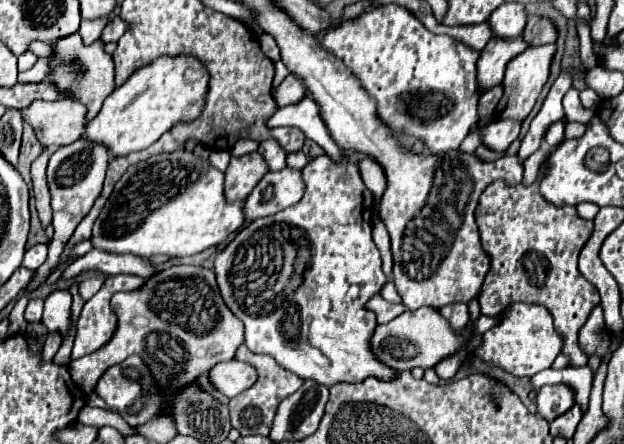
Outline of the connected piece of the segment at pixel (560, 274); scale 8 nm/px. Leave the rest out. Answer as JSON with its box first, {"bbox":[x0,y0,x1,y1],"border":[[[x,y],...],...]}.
{"bbox":[475,182,599,368],"border":[[[493,182],[491,186],[485,188],[485,192],[479,198],[479,206],[475,210],[475,222],[479,226],[481,246],[491,258],[491,268],[485,276],[485,282],[479,294],[481,314],[495,316],[499,314],[499,310],[503,310],[503,306],[509,306],[511,302],[543,304],[555,318],[555,330],[563,338],[563,354],[569,358],[569,366],[575,366],[575,368],[587,366],[587,356],[579,350],[579,344],[577,344],[577,332],[587,320],[587,314],[593,310],[593,306],[599,304],[599,292],[591,282],[587,282],[581,276],[577,268],[577,258],[583,244],[589,240],[593,232],[593,222],[583,220],[575,212],[575,206],[555,206],[547,202],[539,194],[537,186],[539,186],[537,182],[529,188],[525,188],[523,184],[507,186],[505,182]]]}

